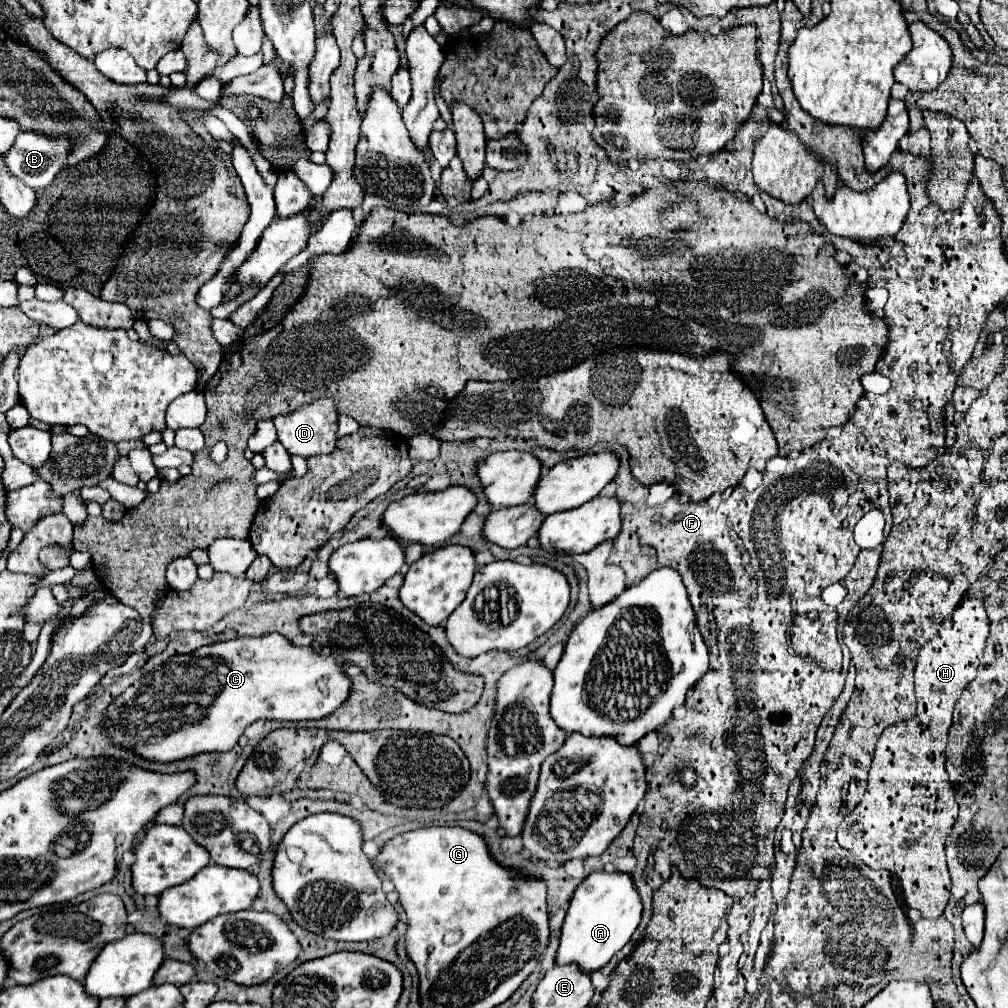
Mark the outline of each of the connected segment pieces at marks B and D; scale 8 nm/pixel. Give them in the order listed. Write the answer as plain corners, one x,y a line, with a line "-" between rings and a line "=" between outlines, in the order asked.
23,131
15,139
15,145
5,153
7,167
11,169
11,173
15,173
15,177
19,177
27,185
31,185
31,189
35,189
35,191
43,189
43,187
51,185
53,179
63,171
71,145
73,143
67,137
55,137
55,135
47,135
47,133
39,133
39,131
=
331,397
325,399
315,399
313,403
301,405
289,415
279,415
273,419
277,427
279,441
285,445
285,449
291,455
299,457
313,457
313,455
323,455
331,453
337,449
337,421
339,421
339,411
337,411
337,401

